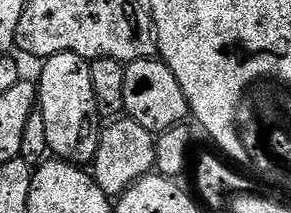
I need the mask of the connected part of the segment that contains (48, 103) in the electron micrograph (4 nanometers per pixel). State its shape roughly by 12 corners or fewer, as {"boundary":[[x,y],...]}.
{"boundary":[[75,49],[45,59],[38,114],[53,155],[89,157],[94,66]]}

